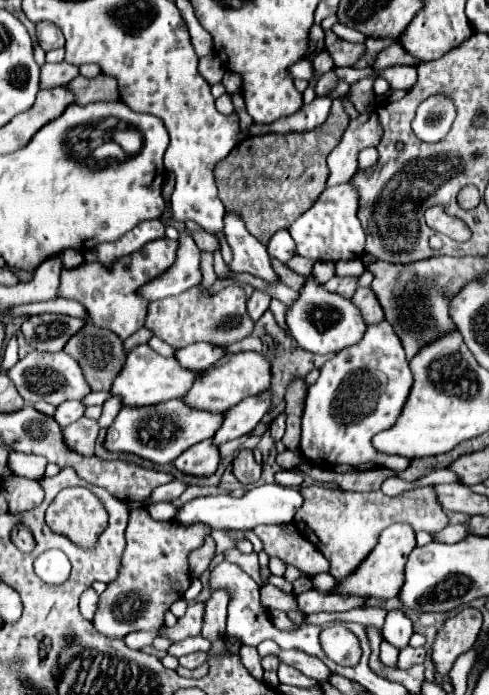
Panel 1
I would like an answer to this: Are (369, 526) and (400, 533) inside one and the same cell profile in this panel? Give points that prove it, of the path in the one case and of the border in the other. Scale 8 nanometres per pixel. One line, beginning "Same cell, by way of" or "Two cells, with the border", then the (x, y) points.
Two cells, with the border (349, 577), (354, 574), (358, 566), (364, 562), (370, 555), (370, 552), (376, 547), (380, 532), (384, 528), (392, 524), (406, 523), (416, 533)

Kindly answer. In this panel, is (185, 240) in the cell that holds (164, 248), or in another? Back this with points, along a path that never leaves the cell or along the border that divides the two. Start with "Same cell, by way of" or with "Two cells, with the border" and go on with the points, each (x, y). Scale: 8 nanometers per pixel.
Two cells, with the border (150, 301), (141, 295), (141, 289), (146, 284), (167, 273), (177, 262), (178, 241)

